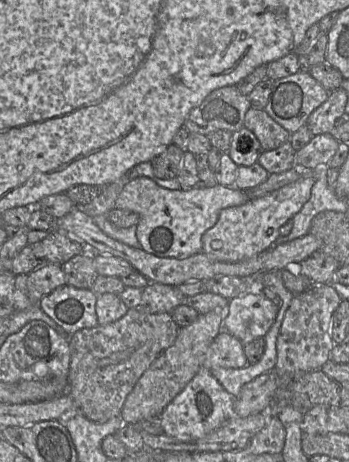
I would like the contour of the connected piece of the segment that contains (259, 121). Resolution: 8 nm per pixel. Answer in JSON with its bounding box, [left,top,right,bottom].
[244,108,291,151]

